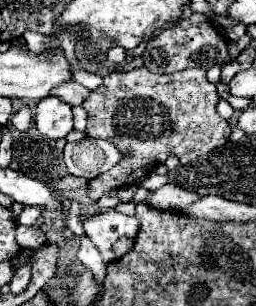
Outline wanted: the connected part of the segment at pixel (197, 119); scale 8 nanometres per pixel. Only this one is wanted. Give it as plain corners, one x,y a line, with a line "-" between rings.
147,68
131,72
109,72
103,86
93,90
83,102
89,114
89,138
113,142
121,152
131,152
125,162
119,162
109,172
89,180
87,194
93,202
111,190
137,184
153,172
153,168
169,156
177,156
181,164
207,154
229,140
231,126
217,114
217,88
207,82
205,70
183,70
175,74
153,74

